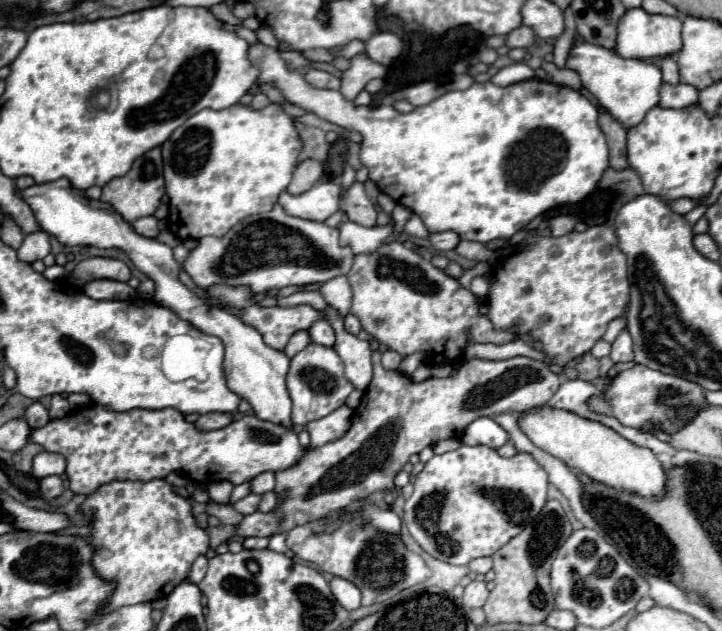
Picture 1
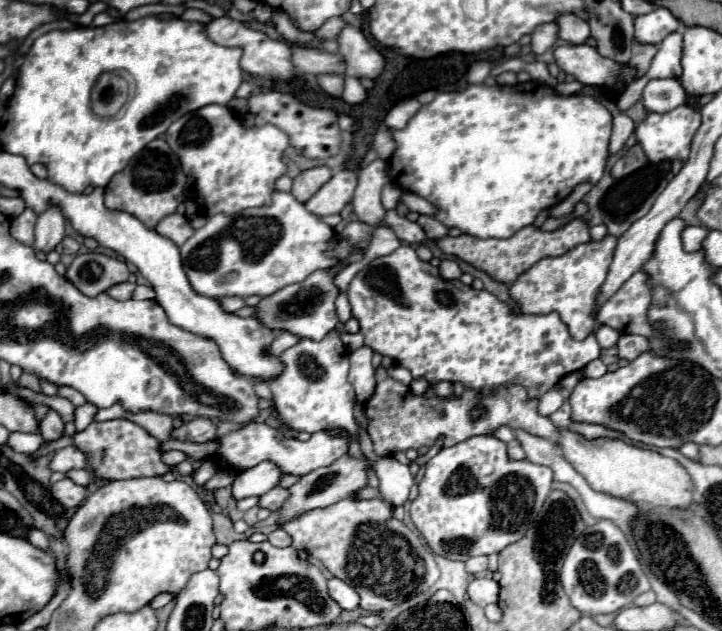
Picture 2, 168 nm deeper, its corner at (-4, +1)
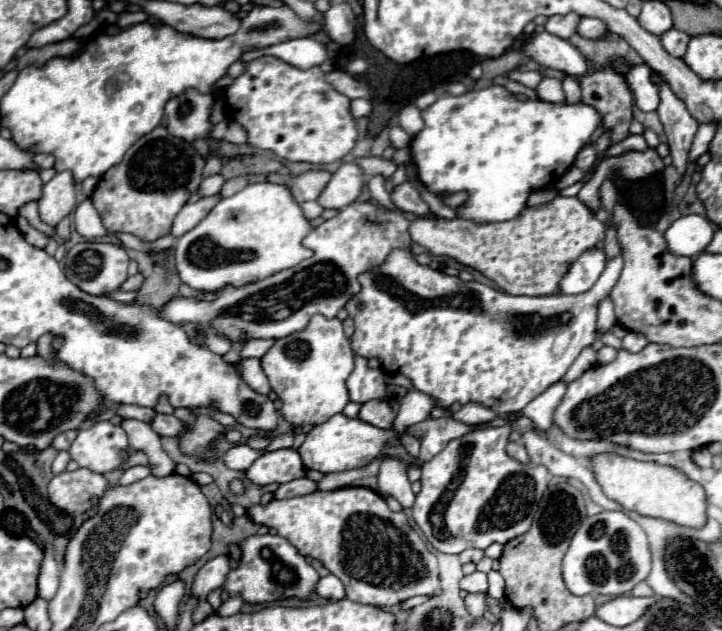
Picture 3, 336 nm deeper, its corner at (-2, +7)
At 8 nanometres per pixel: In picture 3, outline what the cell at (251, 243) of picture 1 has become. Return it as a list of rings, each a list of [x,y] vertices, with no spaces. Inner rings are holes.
[[[274,182],[248,184],[244,190],[236,192],[234,196],[222,198],[198,226],[194,226],[190,232],[178,238],[174,246],[176,272],[184,284],[196,290],[220,290],[224,286],[242,288],[246,284],[254,284],[264,278],[270,278],[282,270],[294,268],[302,260],[310,258],[314,252],[304,248],[302,240],[312,230],[314,228],[310,220],[304,218],[300,204],[294,200],[294,196],[286,186]]]

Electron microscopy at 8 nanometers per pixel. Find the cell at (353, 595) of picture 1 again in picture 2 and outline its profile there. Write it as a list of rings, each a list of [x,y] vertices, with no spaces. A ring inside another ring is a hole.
[[[340,578],[328,580],[328,594],[330,594],[330,598],[336,600],[338,606],[344,608],[344,610],[354,610],[354,608],[358,608],[360,596],[356,594],[356,590],[354,590],[352,586],[348,586],[346,582],[342,582]]]

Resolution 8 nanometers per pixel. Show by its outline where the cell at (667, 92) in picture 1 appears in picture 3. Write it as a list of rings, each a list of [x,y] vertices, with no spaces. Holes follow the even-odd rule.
[[[648,64],[634,66],[626,80],[634,92],[634,102],[642,112],[654,112],[660,104],[660,86],[652,82],[652,68]]]

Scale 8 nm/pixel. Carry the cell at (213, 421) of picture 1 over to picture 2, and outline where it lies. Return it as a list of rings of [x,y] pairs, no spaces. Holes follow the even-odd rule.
[[[208,418],[184,420],[182,426],[172,430],[172,438],[184,442],[208,442],[214,440],[214,434],[216,434],[216,426]]]

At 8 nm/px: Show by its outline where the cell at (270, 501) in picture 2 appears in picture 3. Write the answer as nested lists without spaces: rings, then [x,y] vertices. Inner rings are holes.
[[[298,478],[298,480],[290,480],[290,482],[286,482],[286,484],[280,484],[278,490],[274,492],[274,500],[312,494],[314,490],[316,490],[316,482],[312,482],[312,480],[308,480],[308,478]]]

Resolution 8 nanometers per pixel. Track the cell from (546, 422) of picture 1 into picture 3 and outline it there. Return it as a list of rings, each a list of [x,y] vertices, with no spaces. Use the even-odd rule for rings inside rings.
[[[612,452],[590,458],[590,468],[602,492],[624,506],[644,516],[666,518],[682,526],[700,528],[706,522],[706,494],[700,484],[690,480],[682,470],[658,462],[640,462]]]

